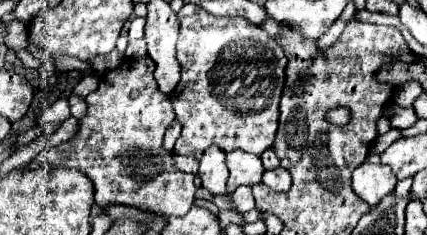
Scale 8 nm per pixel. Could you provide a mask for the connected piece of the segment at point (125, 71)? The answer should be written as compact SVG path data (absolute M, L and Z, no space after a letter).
M148 56L124 58L122 64L102 76L98 90L86 98L88 110L78 118L78 130L70 142L46 148L30 166L68 166L86 174L94 182L96 204L136 206L142 210L184 216L194 202L194 174L182 172L174 166L172 152L164 150L162 138L170 122L174 122L174 108L166 94L162 94L154 80L154 66Z

